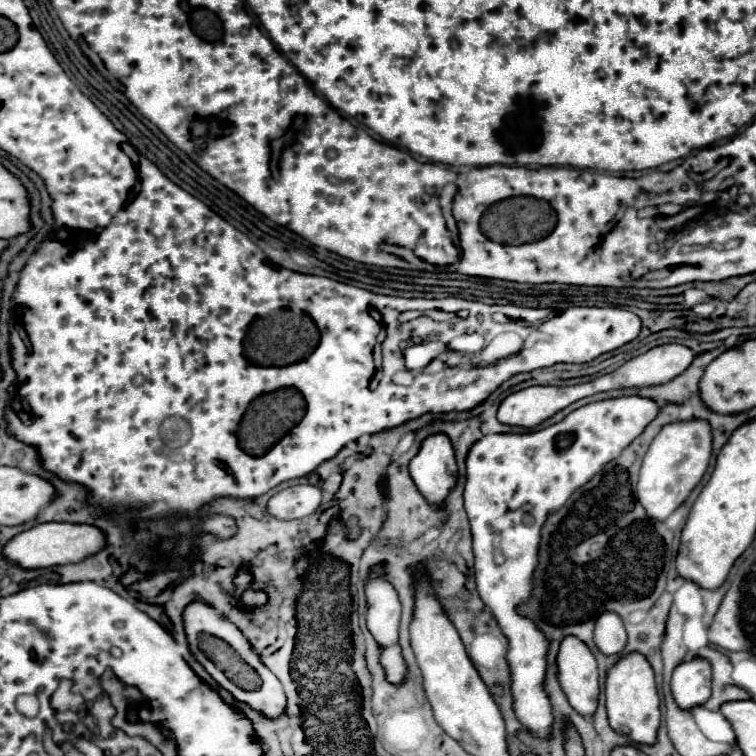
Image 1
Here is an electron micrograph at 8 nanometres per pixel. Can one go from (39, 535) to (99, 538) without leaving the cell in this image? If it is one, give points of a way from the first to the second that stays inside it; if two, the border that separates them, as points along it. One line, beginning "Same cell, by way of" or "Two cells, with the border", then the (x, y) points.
Same cell, by way of (59, 541)

